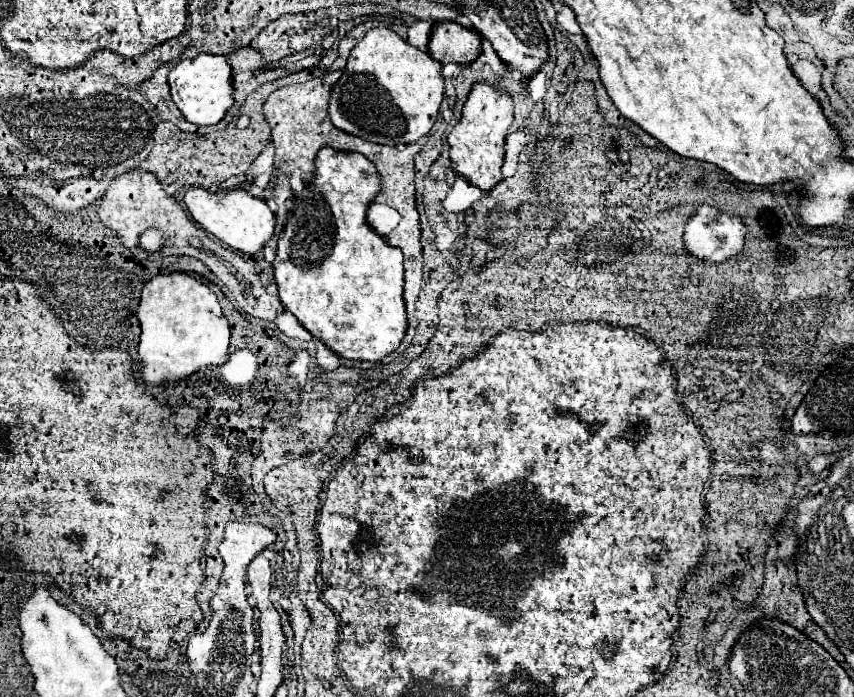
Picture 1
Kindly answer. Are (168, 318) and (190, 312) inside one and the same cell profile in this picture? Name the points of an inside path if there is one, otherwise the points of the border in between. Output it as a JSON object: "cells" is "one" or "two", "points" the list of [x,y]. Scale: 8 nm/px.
{"cells":"one","points":[[179,311]]}

